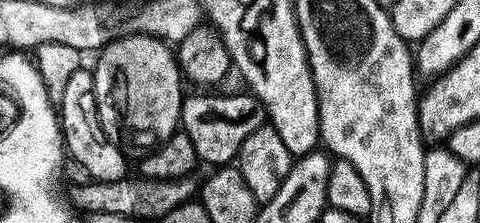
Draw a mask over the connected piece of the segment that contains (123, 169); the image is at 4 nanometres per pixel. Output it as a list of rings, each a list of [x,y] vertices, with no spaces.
[[[80,68],[73,72],[66,83],[65,93],[57,106],[59,129],[63,132],[66,153],[84,170],[88,179],[96,182],[112,182],[128,177],[127,158],[101,128],[95,95],[95,76],[90,69]]]

